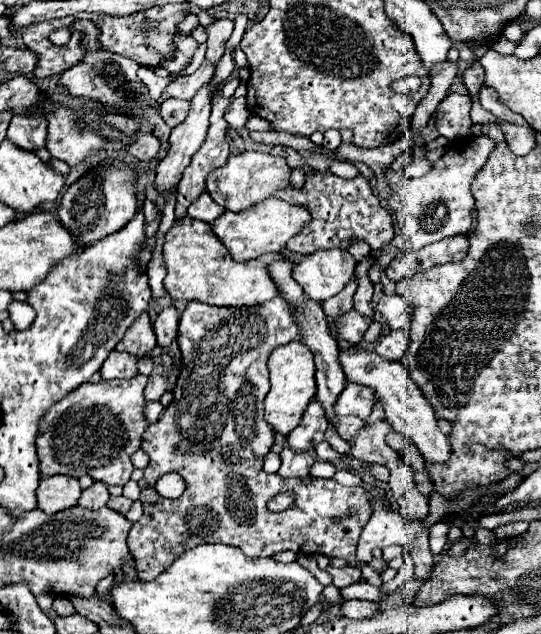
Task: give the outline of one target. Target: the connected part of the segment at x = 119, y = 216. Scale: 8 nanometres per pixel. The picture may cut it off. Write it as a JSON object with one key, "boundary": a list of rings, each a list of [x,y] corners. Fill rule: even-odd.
{"boundary":[[[118,158],[100,160],[84,176],[80,176],[62,196],[62,208],[58,220],[72,232],[72,236],[82,244],[94,244],[104,236],[118,232],[134,216],[136,200],[136,180],[138,170],[128,166]]]}

